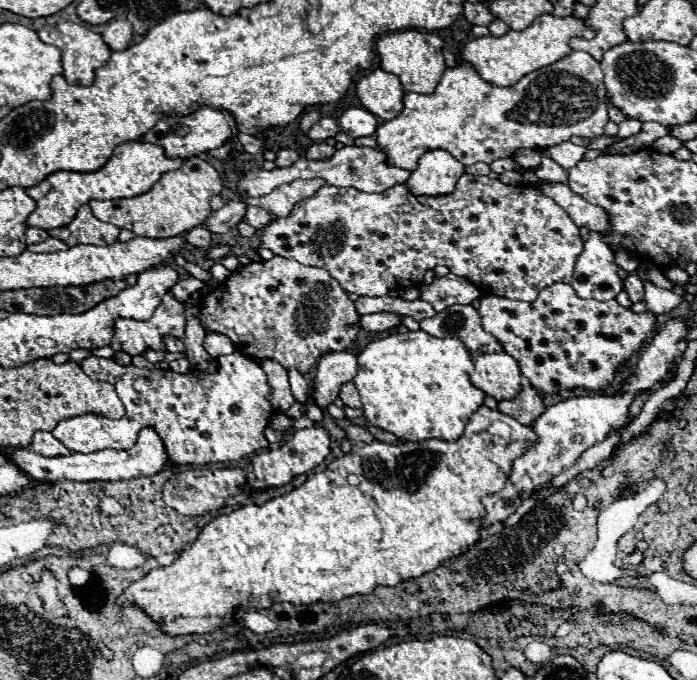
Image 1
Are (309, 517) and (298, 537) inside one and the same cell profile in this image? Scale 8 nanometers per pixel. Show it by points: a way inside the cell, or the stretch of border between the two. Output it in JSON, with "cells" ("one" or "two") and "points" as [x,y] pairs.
{"cells":"one","points":[[299,537]]}

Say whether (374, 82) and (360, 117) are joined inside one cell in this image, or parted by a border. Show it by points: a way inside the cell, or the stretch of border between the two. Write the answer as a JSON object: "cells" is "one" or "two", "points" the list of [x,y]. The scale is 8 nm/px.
{"cells":"two","points":[[362,106],[365,107],[365,109],[371,111],[373,115],[376,115],[380,119],[380,122]]}

